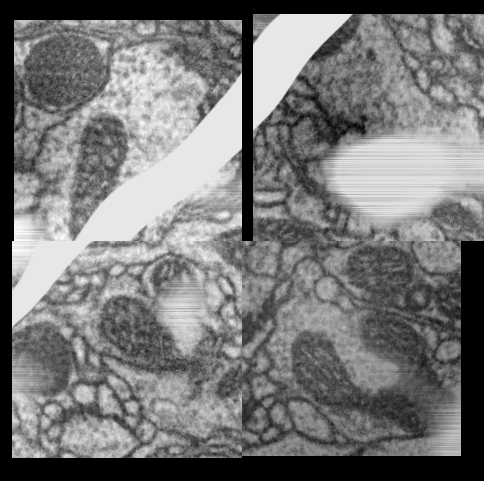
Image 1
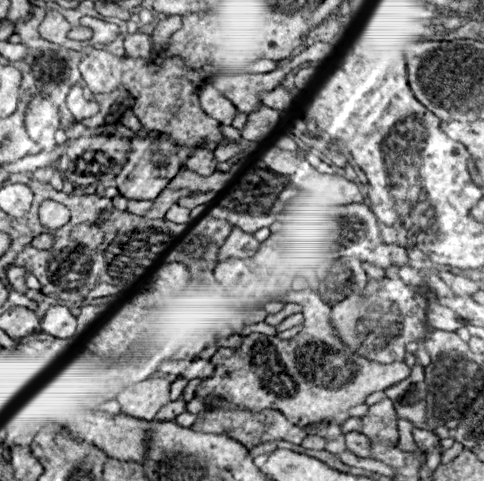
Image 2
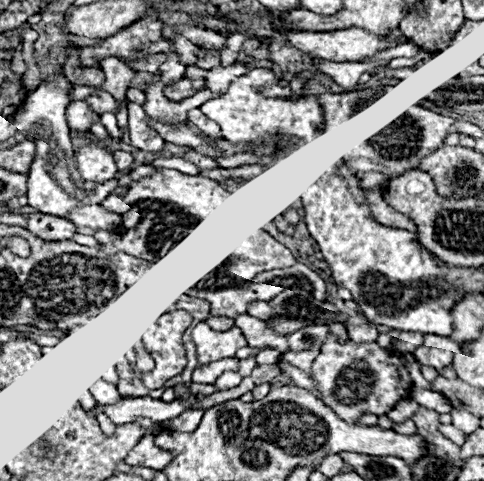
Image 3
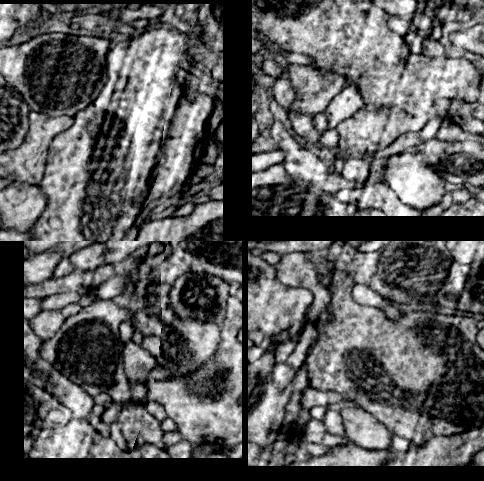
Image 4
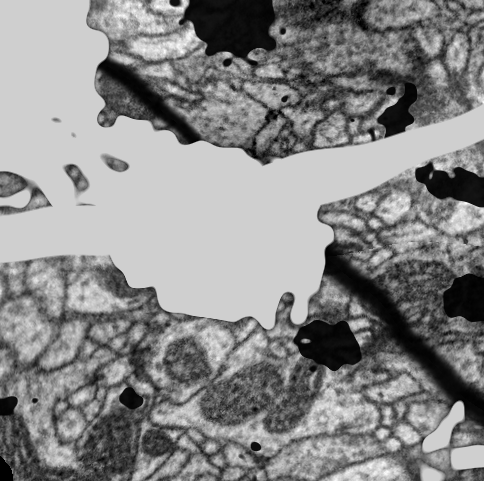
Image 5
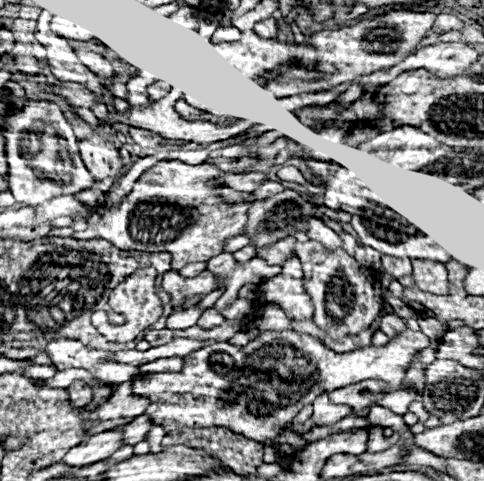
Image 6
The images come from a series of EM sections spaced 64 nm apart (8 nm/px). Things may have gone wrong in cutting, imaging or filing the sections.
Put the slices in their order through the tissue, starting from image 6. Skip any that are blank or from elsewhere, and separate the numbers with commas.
6, 3, 5, 2, 4, 1

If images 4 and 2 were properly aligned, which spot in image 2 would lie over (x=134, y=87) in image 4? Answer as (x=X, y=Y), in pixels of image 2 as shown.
(x=380, y=85)

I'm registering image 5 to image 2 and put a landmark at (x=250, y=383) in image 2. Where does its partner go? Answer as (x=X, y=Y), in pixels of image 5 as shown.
(x=318, y=408)

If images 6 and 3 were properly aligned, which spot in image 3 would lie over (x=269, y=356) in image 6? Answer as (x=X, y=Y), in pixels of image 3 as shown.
(x=276, y=414)

